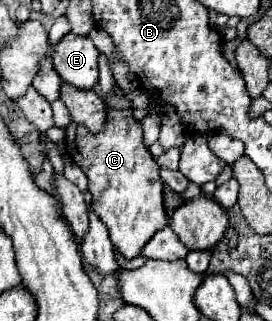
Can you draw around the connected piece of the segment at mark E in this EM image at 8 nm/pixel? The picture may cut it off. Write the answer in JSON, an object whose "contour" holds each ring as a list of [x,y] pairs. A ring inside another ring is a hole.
{"contour":[[[75,33],[65,35],[53,47],[53,67],[59,77],[77,87],[77,89],[93,89],[99,81],[97,67],[99,51],[89,37],[79,37]]]}

